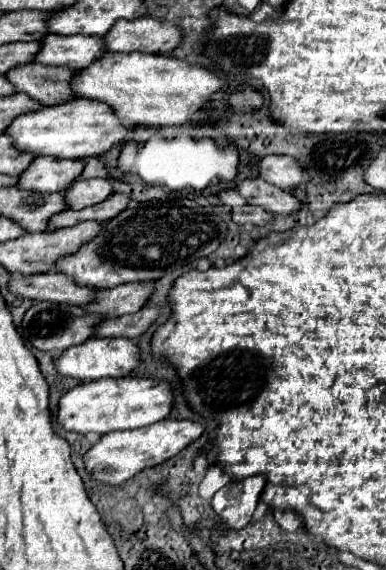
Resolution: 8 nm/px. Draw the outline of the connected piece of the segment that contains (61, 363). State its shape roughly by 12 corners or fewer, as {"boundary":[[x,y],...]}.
{"boundary":[[91,338],[55,362],[79,380],[123,378],[141,362],[131,338]]}

